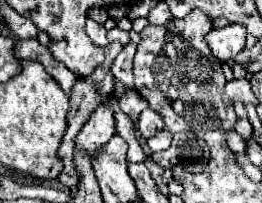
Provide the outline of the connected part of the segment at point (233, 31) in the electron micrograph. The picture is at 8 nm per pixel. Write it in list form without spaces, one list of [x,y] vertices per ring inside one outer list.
[[[230,23],[222,29],[212,29],[206,35],[206,41],[210,45],[210,51],[220,61],[234,59],[242,49],[246,41],[246,27],[240,23]]]

